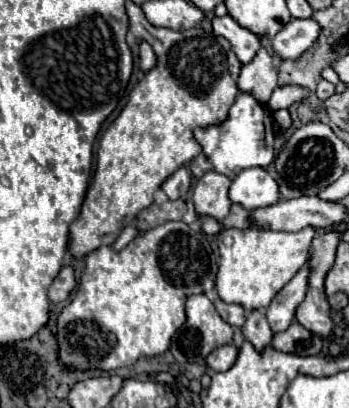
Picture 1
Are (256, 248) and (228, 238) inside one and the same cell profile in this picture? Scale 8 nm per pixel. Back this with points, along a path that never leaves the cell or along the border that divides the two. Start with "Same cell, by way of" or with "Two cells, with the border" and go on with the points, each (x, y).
Same cell, by way of (244, 248), (238, 236), (230, 232)

